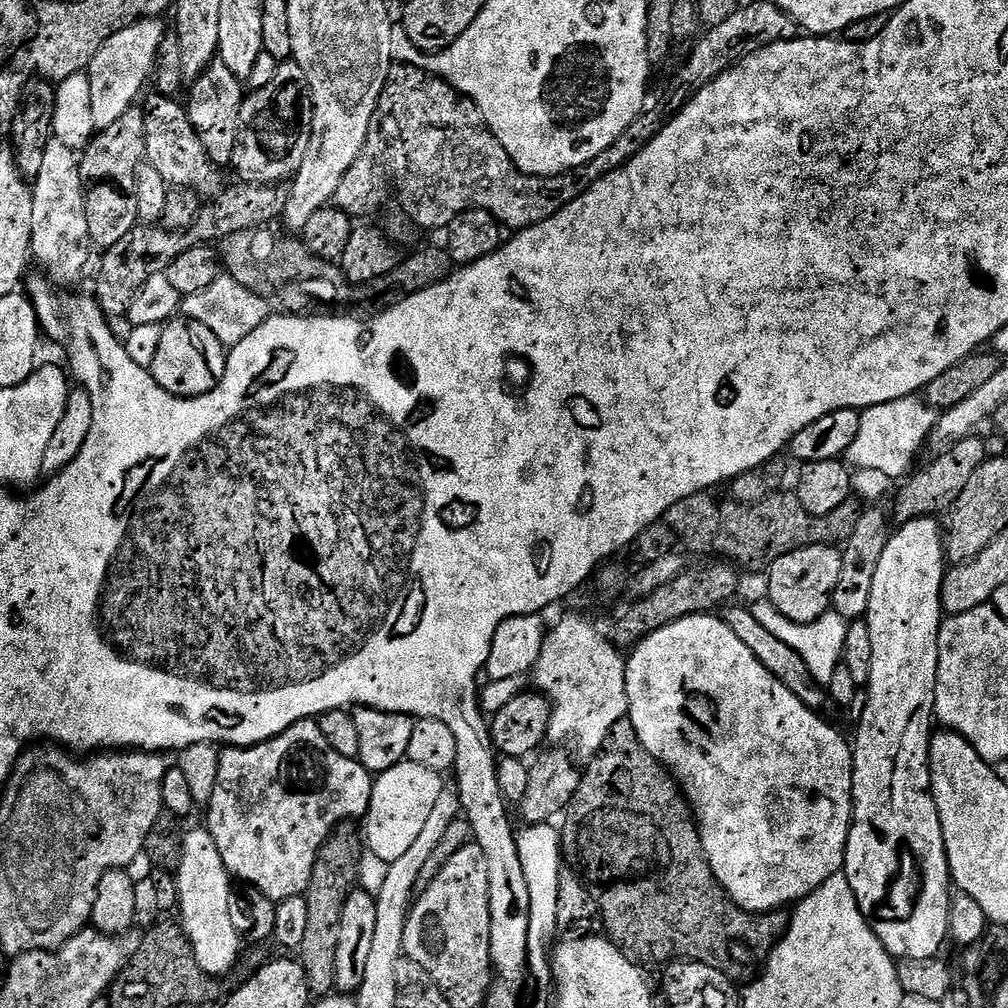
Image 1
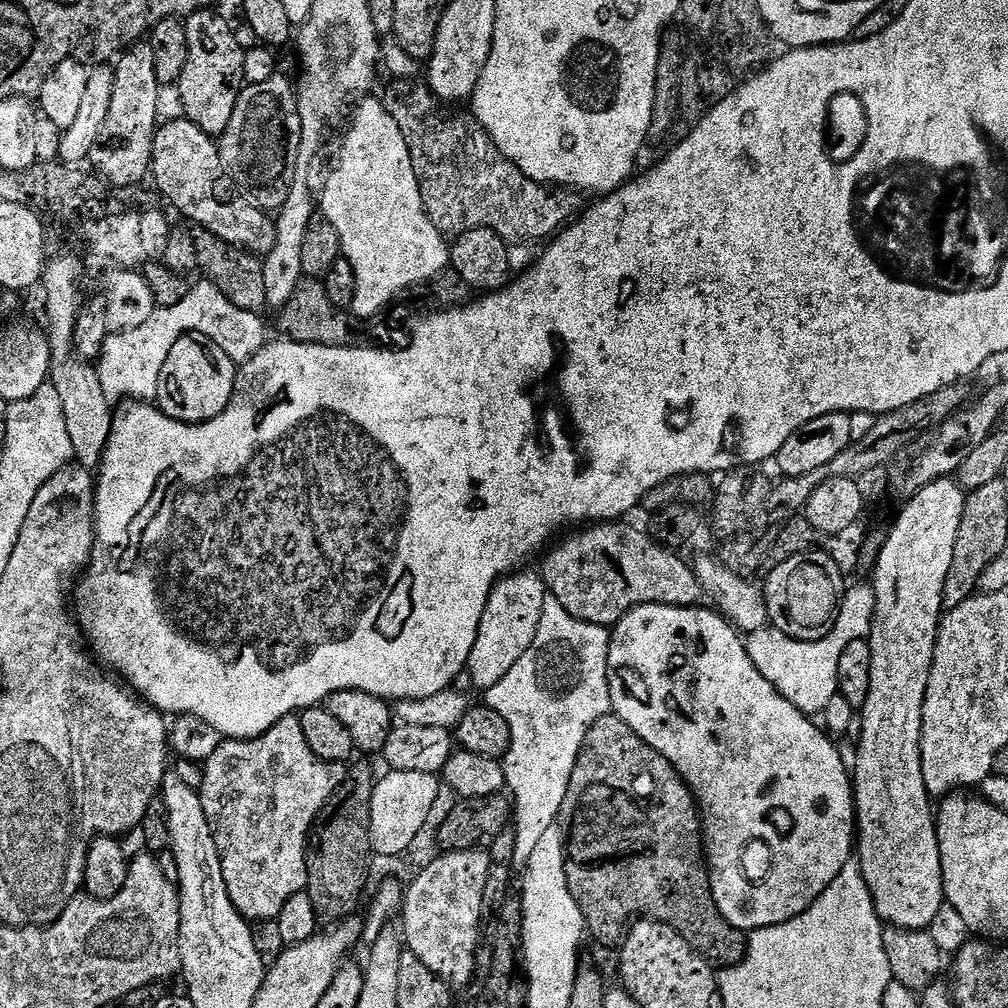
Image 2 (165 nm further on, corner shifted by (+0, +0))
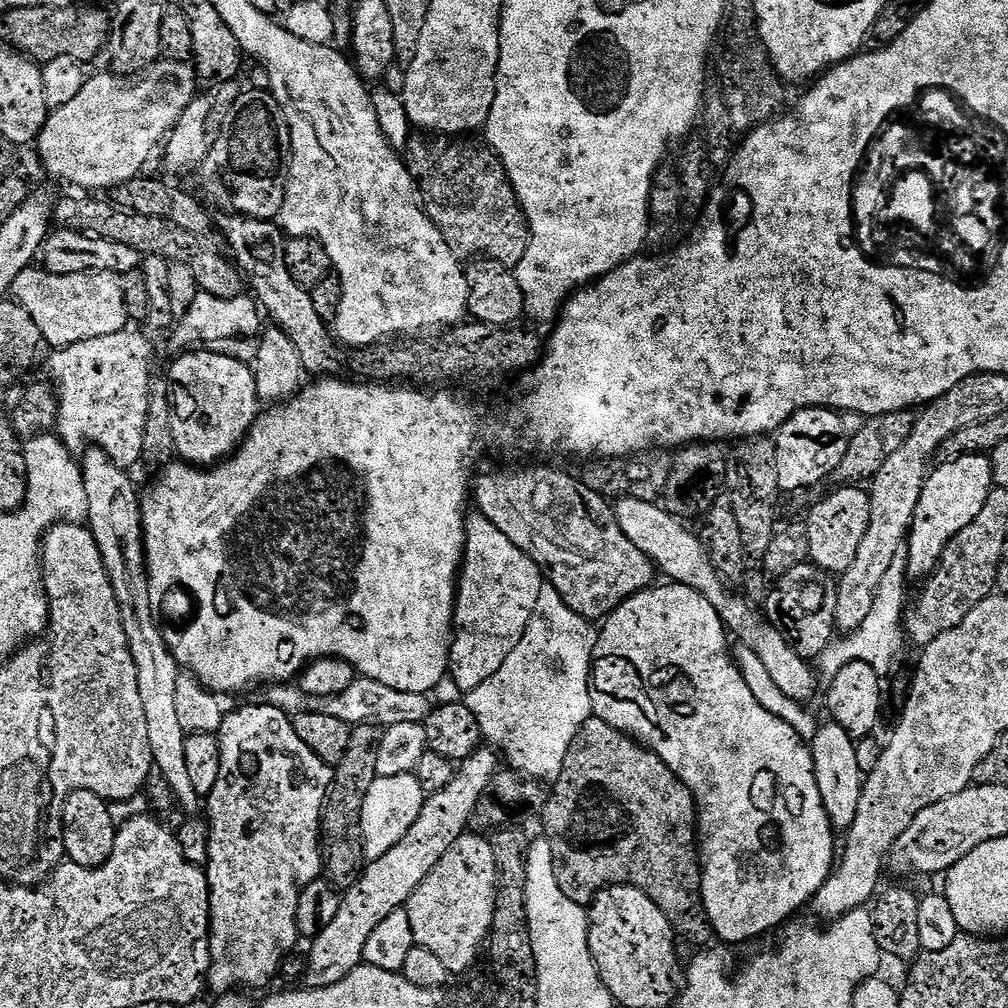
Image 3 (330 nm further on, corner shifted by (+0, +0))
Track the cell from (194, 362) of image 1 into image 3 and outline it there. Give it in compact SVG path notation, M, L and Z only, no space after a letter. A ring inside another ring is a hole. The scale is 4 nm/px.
M188 350L172 364L166 373L172 397L172 429L176 443L175 455L193 466L215 466L244 443L252 423L262 411L262 401L256 394L256 374L247 363L235 361L207 350Z

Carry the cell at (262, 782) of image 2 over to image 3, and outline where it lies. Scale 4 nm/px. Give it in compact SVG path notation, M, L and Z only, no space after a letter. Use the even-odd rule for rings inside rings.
M267 702L261 704L248 704L245 708L236 708L227 713L218 733L220 749L222 750L222 770L218 770L218 782L214 782L214 790L206 797L206 821L208 823L208 861L206 871L208 873L208 889L210 890L210 935L207 939L208 946L212 950L212 965L208 967L206 988L215 997L228 995L231 991L242 986L250 988L264 988L272 979L280 976L282 962L297 947L296 940L301 939L298 930L298 898L310 882L321 879L322 876L322 849L320 846L320 816L324 813L324 802L328 799L328 788L332 785L333 769L298 734L294 734L292 716Z

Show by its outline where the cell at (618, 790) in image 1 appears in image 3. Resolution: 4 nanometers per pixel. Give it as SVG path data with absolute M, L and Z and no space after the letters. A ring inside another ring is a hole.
M593 714L578 730L566 754L566 762L551 785L542 819L543 835L552 843L554 878L558 878L558 886L570 902L588 906L611 884L628 884L643 890L683 939L685 936L690 943L700 944L696 946L713 943L712 923L702 898L696 799L658 754Z

